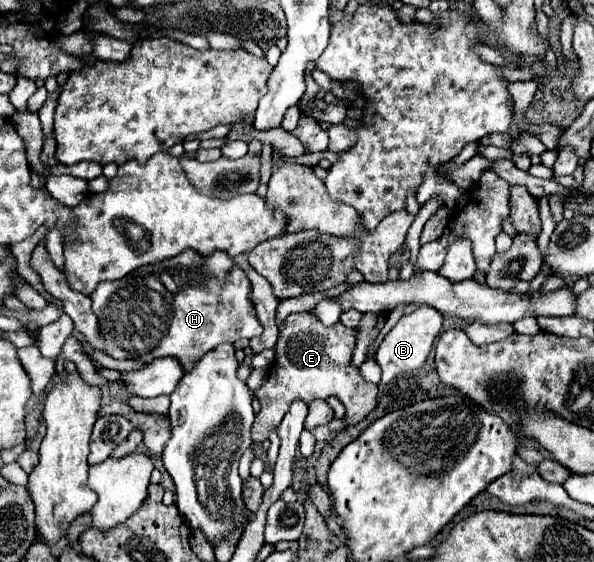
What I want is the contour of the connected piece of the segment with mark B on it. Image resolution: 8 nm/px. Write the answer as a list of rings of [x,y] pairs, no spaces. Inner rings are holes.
[[[419,305],[411,315],[403,315],[397,321],[397,325],[385,335],[385,339],[381,341],[377,355],[375,355],[375,359],[383,371],[381,383],[389,383],[393,377],[397,377],[401,373],[419,369],[427,361],[427,357],[433,349],[433,341],[441,333],[441,327],[443,327],[443,315],[429,305]]]

